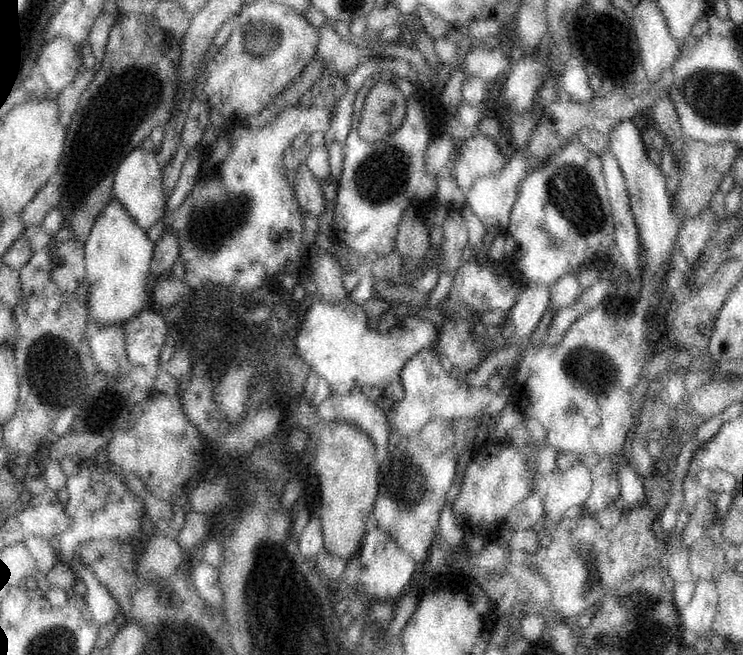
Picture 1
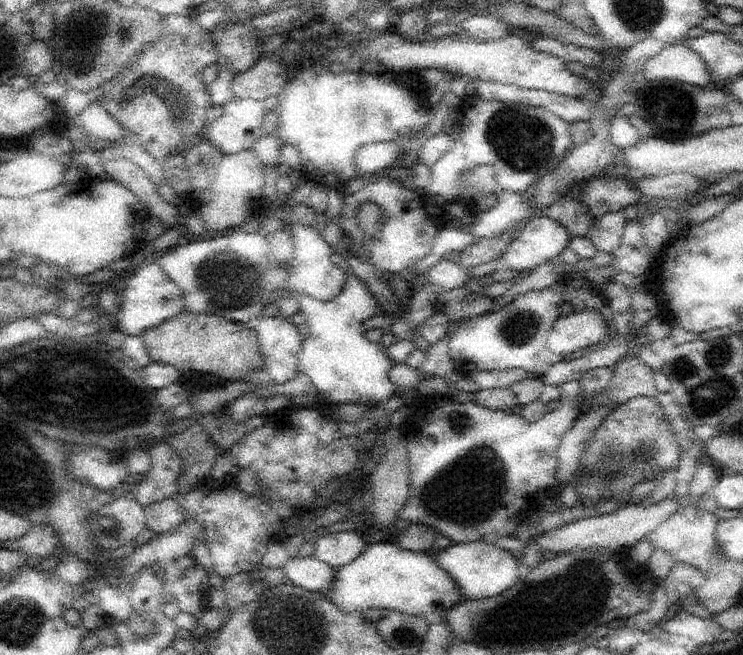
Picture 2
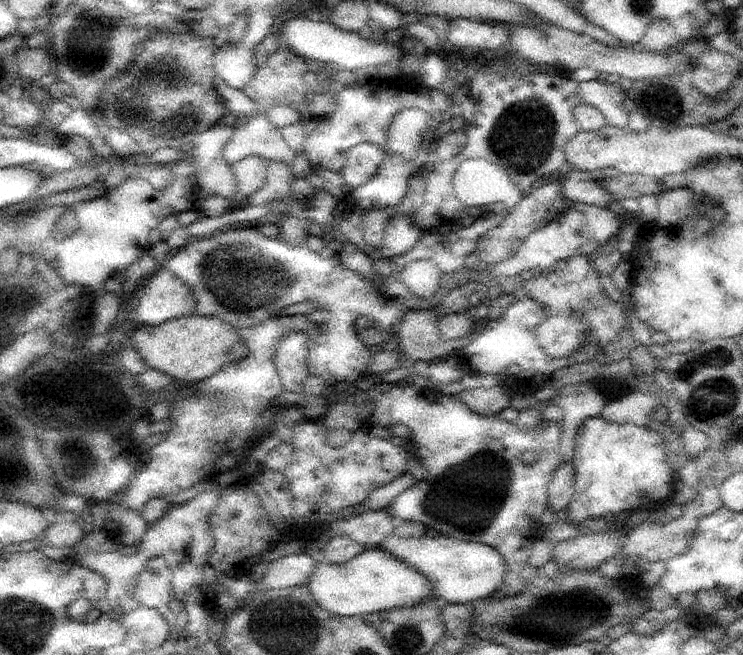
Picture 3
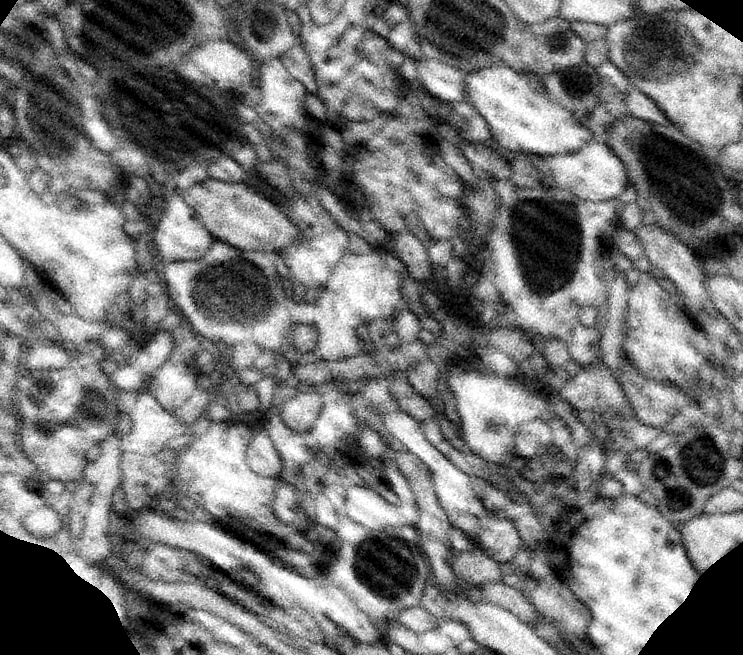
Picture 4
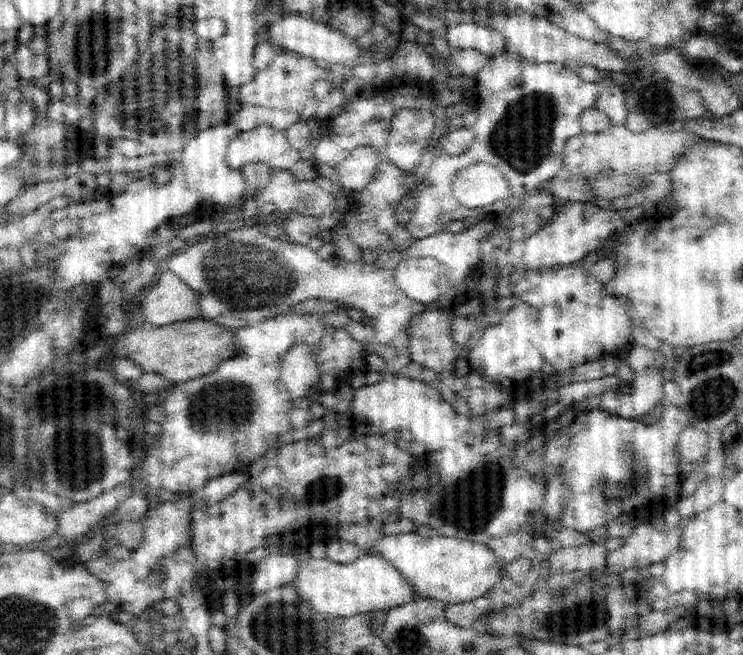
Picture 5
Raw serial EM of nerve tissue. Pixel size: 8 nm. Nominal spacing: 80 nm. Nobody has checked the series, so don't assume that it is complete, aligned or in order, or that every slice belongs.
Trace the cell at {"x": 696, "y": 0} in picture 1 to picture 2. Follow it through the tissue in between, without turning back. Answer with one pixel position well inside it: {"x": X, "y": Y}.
{"x": 726, "y": 58}

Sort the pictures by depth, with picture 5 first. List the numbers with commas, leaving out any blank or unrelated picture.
5, 3, 4, 2, 1

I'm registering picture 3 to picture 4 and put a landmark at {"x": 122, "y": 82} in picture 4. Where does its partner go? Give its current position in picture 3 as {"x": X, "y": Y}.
{"x": 14, "y": 395}

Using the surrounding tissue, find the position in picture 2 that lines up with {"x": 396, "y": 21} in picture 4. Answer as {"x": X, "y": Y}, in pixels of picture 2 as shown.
{"x": 229, "y": 598}

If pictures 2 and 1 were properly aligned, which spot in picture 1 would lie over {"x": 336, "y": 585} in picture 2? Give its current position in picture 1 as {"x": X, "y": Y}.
{"x": 103, "y": 332}

